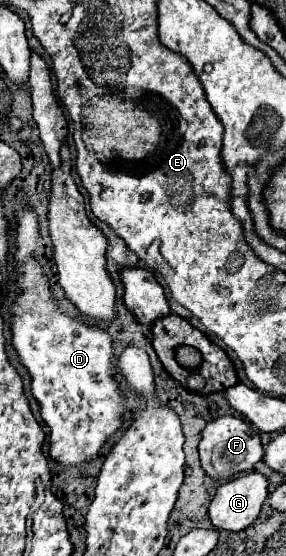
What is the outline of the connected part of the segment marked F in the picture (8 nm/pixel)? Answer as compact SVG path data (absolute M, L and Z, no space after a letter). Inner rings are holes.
M220 416L220 418L210 420L206 424L206 428L202 430L202 440L198 444L198 452L200 452L200 464L202 464L204 472L216 480L232 478L234 474L246 472L246 470L254 468L254 464L258 460L262 460L262 456L264 456L258 432L246 420L242 420L238 416Z

